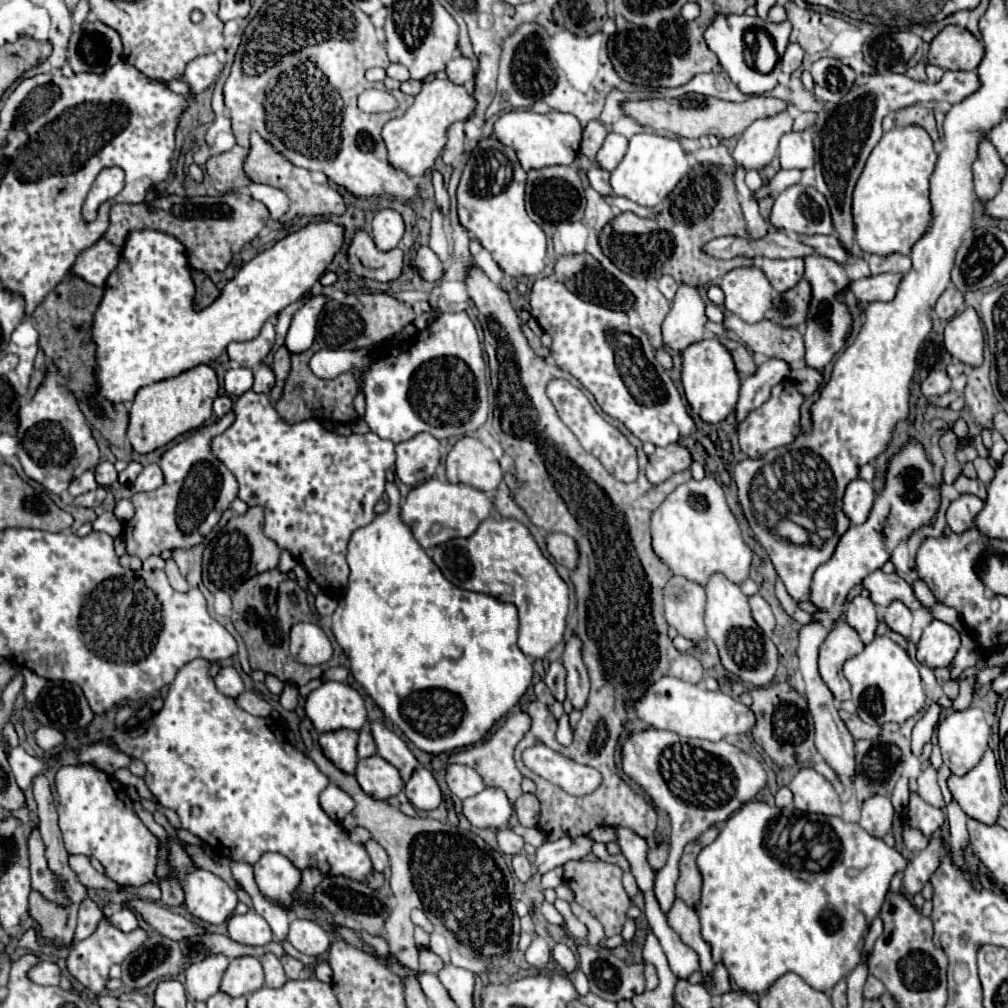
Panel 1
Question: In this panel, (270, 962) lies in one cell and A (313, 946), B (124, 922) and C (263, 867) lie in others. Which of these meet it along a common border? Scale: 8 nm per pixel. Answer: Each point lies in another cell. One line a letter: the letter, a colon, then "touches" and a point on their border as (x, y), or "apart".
A: apart
B: apart
C: apart

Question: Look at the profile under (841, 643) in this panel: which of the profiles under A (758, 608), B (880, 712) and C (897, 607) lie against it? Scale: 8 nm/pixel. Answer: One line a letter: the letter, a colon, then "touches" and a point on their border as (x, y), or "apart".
A: apart
B: touches (845, 675)
C: apart

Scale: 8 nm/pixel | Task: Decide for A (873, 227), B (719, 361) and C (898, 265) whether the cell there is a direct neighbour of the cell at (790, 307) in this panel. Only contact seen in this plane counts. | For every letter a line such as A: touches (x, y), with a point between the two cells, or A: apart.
A: apart
B: apart
C: apart

